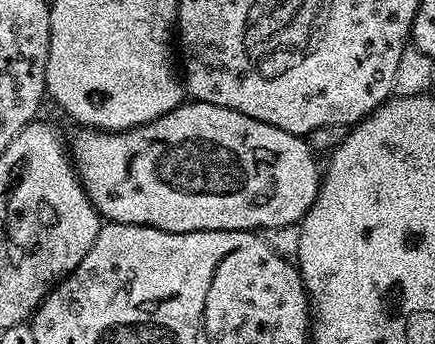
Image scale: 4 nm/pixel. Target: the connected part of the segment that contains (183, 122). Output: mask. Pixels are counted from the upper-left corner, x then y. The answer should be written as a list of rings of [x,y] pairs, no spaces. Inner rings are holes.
[[[188,100],[173,111],[153,119],[148,125],[136,129],[127,129],[123,133],[107,133],[103,129],[78,130],[75,138],[70,138],[69,152],[71,160],[75,162],[75,171],[83,182],[83,190],[95,205],[100,218],[104,222],[133,223],[134,225],[152,225],[161,231],[170,233],[192,233],[206,229],[250,229],[252,231],[267,231],[263,229],[283,229],[286,225],[298,226],[309,207],[319,194],[321,180],[321,161],[314,149],[307,144],[300,134],[281,131],[281,127],[273,127],[269,123],[261,123],[261,119],[253,119],[249,115],[241,115],[241,111],[233,111],[229,107],[217,107],[213,103]]]

